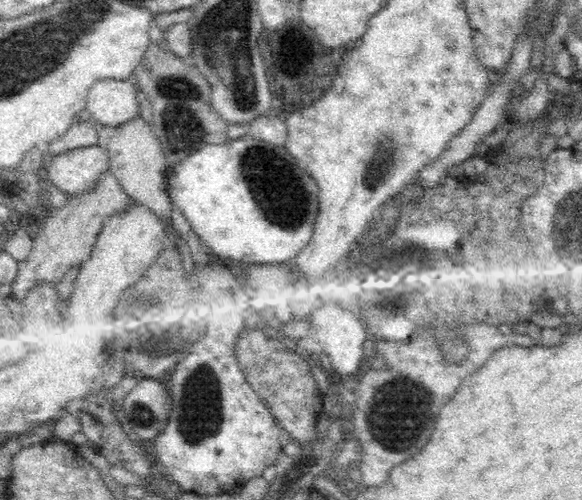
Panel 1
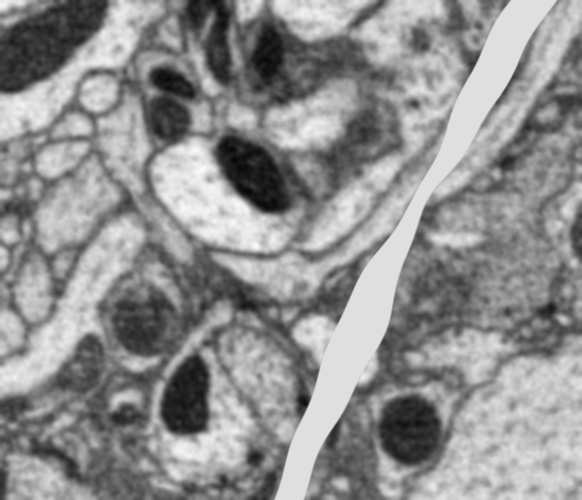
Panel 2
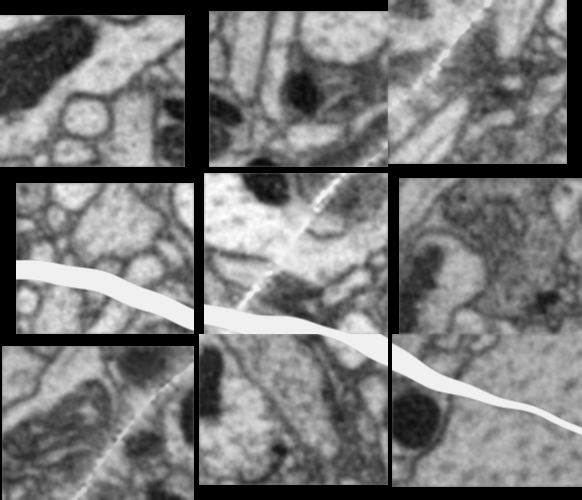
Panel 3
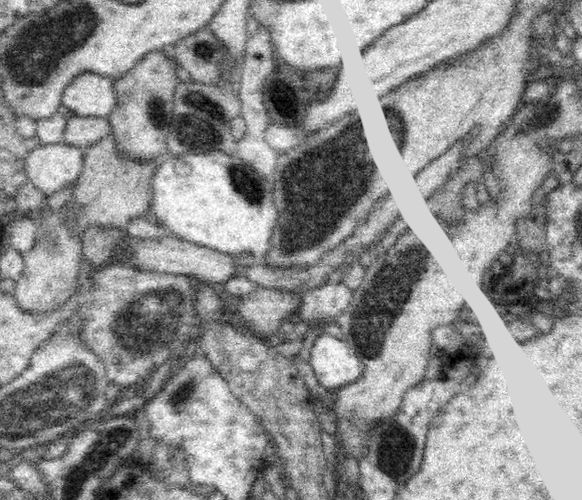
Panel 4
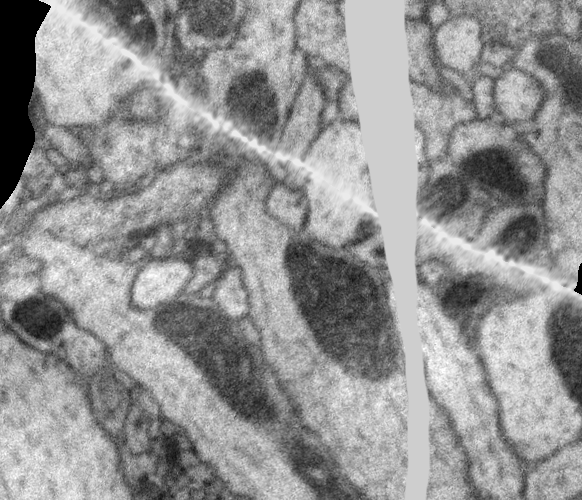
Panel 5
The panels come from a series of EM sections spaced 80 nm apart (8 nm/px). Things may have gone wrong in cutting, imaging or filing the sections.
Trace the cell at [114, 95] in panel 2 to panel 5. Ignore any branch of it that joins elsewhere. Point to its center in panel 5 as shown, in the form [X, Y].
[515, 98]

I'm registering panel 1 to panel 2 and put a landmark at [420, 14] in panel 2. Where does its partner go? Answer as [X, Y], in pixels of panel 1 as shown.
[431, 23]

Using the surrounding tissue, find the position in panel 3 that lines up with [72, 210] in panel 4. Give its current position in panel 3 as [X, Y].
[93, 226]

